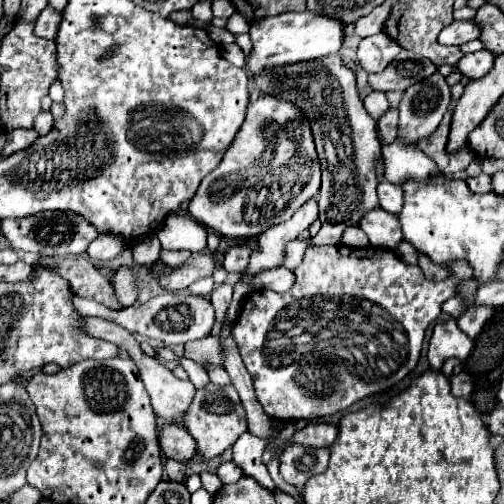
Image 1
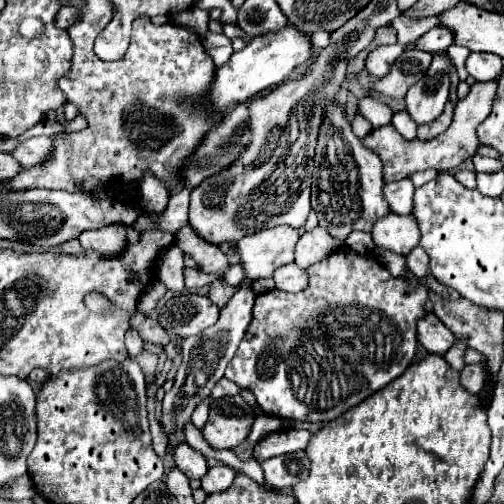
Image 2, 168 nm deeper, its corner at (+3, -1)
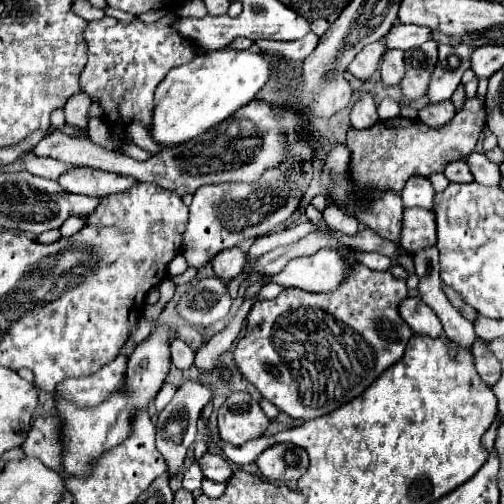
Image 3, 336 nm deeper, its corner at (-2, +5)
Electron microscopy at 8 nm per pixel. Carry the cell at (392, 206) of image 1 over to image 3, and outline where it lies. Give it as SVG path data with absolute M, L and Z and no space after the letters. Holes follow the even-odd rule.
M412 176L404 190L402 190L402 202L406 208L420 206L420 208L432 208L434 206L434 188L428 178L424 176Z

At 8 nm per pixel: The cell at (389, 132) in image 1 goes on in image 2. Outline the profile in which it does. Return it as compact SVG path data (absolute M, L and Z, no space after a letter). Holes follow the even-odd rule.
M489 80L489 82L475 82L469 90L469 94L457 102L455 106L455 116L451 126L437 138L429 140L429 142L421 142L421 140L413 140L413 142L405 142L397 130L387 124L381 128L371 130L363 142L367 144L367 148L371 148L373 152L377 152L377 156L383 162L383 176L385 182L395 182L401 178L407 178L413 172L419 170L427 170L427 168L435 168L435 170L451 170L457 168L463 160L471 158L477 148L479 148L479 140L475 134L475 128L489 116L489 110L493 106L495 100L495 92L497 92L497 80Z

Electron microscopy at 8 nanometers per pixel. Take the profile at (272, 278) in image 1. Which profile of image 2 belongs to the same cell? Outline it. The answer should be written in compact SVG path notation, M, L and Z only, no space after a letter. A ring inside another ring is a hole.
M285 264L285 266L277 268L273 272L273 280L275 280L275 288L279 288L283 292L301 292L307 284L305 270L297 268L295 264Z

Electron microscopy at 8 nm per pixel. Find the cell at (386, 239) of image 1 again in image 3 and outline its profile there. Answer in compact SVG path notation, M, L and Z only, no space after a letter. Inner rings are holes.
M406 208L402 222L402 248L408 254L436 244L436 218L426 208Z

